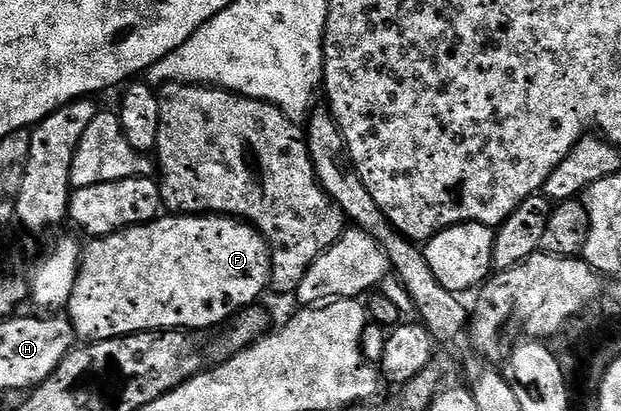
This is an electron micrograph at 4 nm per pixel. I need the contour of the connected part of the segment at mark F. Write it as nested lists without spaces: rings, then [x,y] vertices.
[[[211,213],[169,214],[138,227],[125,227],[113,235],[93,238],[88,244],[85,242],[80,269],[66,302],[66,315],[73,332],[79,338],[81,335],[84,341],[165,329],[187,329],[197,333],[207,327],[219,328],[242,309],[253,306],[259,300],[256,298],[269,290],[271,276],[272,257],[268,253],[268,242],[251,223]]]

